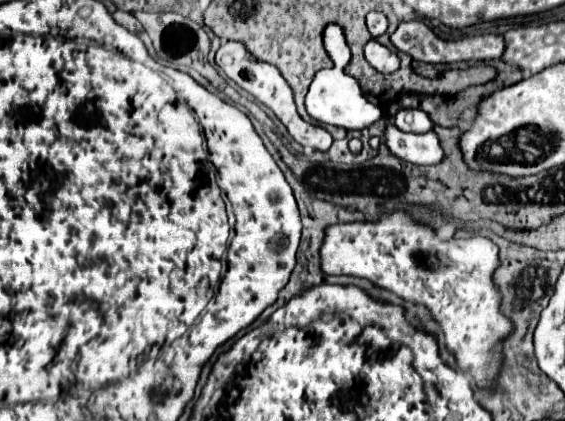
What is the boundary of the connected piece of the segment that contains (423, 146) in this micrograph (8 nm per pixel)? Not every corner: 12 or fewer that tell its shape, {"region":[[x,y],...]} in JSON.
{"region":[[392,121],[384,143],[414,165],[436,165],[442,147],[434,131],[414,135]]}

